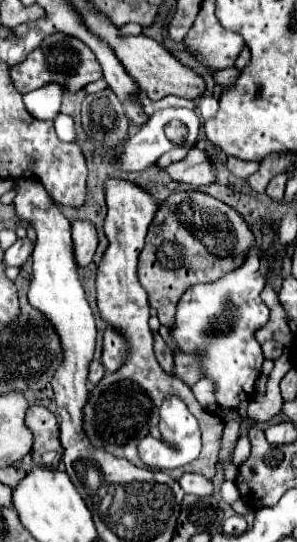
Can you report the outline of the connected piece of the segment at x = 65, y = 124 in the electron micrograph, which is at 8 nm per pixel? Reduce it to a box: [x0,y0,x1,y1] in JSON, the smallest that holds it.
[53,114,77,142]

